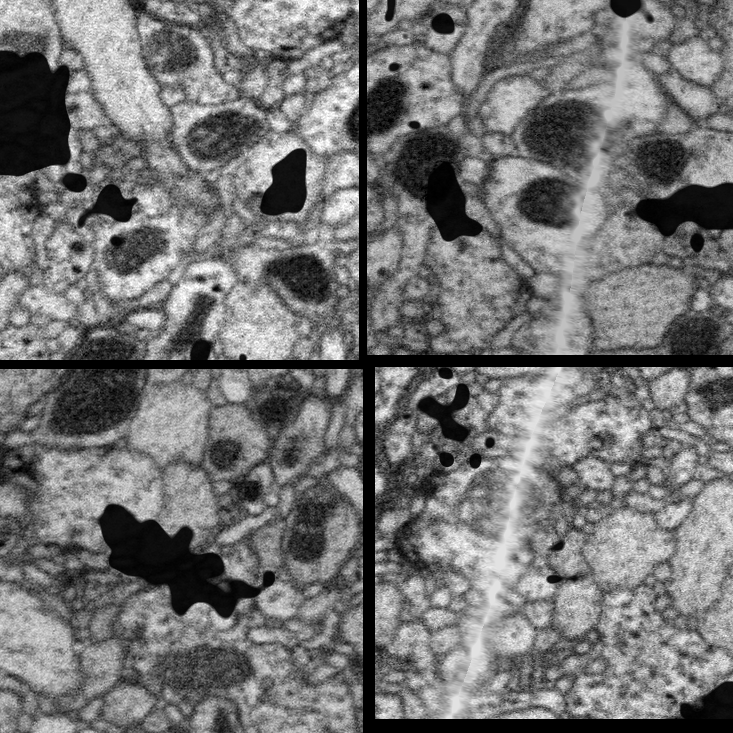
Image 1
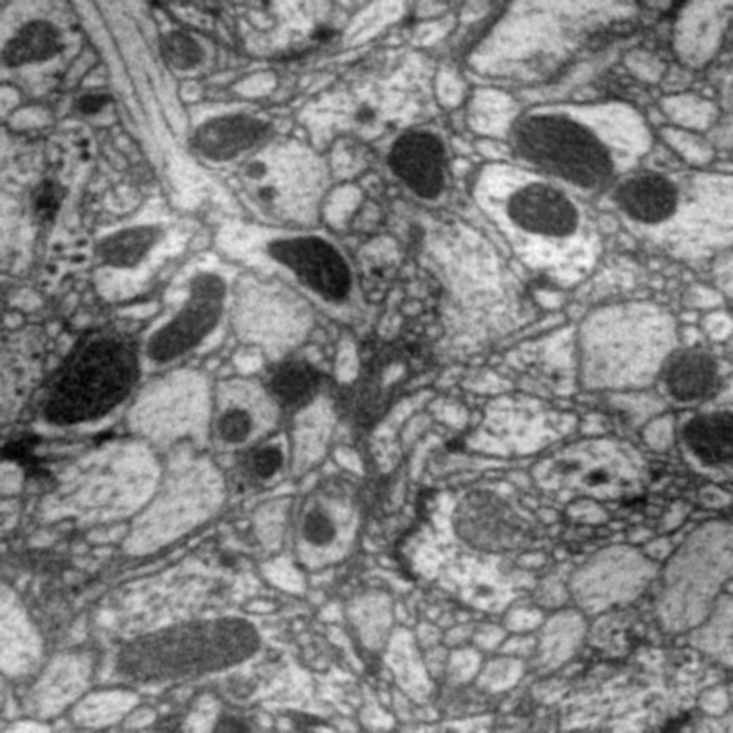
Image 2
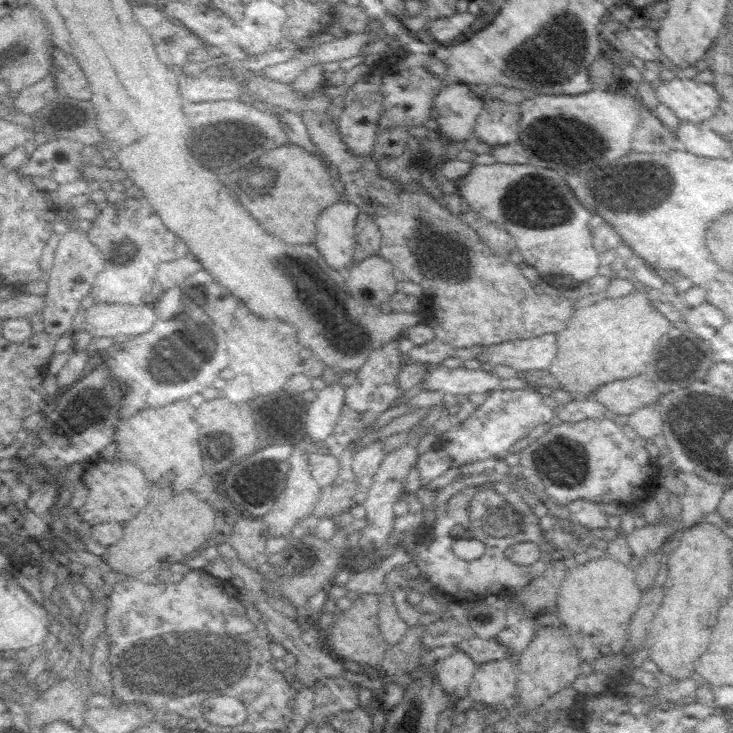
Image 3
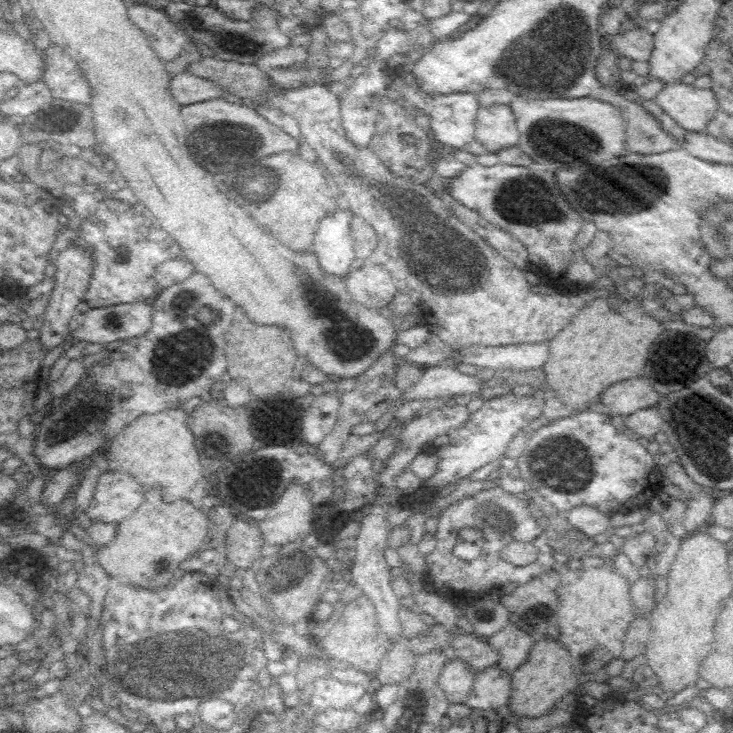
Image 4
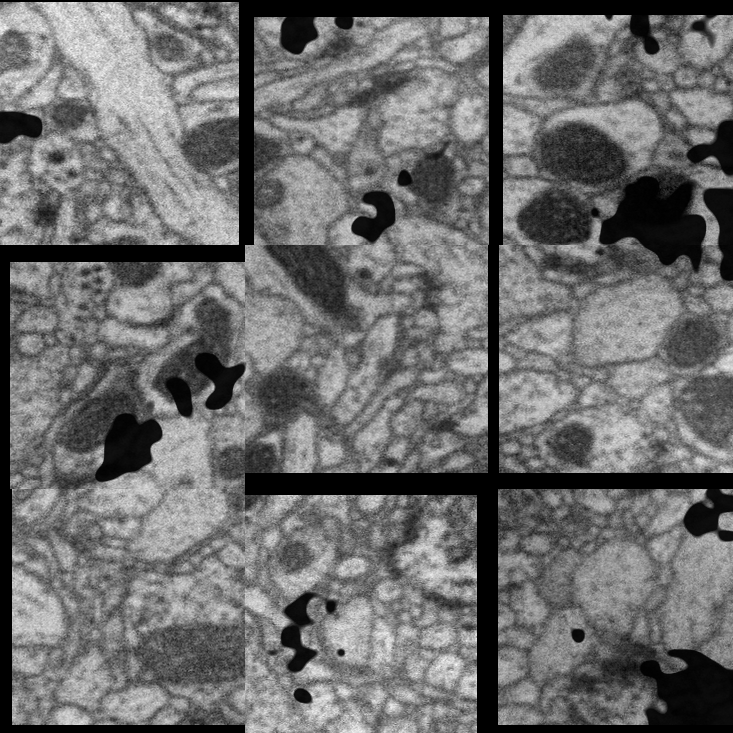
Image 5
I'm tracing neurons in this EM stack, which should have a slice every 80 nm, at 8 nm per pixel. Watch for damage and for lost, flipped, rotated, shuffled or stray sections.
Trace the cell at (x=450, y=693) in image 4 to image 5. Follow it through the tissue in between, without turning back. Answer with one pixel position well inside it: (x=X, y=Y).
(x=448, y=667)

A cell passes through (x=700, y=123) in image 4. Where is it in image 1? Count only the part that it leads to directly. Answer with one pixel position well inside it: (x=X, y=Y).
(x=696, y=61)

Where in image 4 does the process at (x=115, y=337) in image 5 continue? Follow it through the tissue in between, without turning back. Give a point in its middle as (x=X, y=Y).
(x=100, y=325)

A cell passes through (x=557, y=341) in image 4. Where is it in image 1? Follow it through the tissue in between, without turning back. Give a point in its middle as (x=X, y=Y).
(x=632, y=309)

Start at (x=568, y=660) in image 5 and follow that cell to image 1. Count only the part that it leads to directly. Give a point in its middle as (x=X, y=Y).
(x=578, y=603)

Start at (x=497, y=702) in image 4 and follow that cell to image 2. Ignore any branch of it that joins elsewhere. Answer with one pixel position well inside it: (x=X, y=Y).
(x=499, y=674)

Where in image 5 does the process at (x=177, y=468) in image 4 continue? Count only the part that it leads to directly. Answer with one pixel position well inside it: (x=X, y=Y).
(x=172, y=448)

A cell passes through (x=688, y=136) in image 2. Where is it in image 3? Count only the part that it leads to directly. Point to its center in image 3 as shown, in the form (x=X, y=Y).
(x=692, y=136)

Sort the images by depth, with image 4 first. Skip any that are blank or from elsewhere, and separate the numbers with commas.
4, 3, 5, 2, 1

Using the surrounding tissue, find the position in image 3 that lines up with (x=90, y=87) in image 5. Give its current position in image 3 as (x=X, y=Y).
(x=95, y=85)

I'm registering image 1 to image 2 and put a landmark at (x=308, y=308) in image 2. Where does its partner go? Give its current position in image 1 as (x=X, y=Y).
(x=291, y=327)

